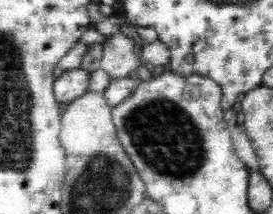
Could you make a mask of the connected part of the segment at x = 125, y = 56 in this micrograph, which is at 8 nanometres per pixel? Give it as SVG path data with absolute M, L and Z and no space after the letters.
M116 33L102 45L101 68L111 79L128 77L139 66L138 50L138 46L126 35Z

